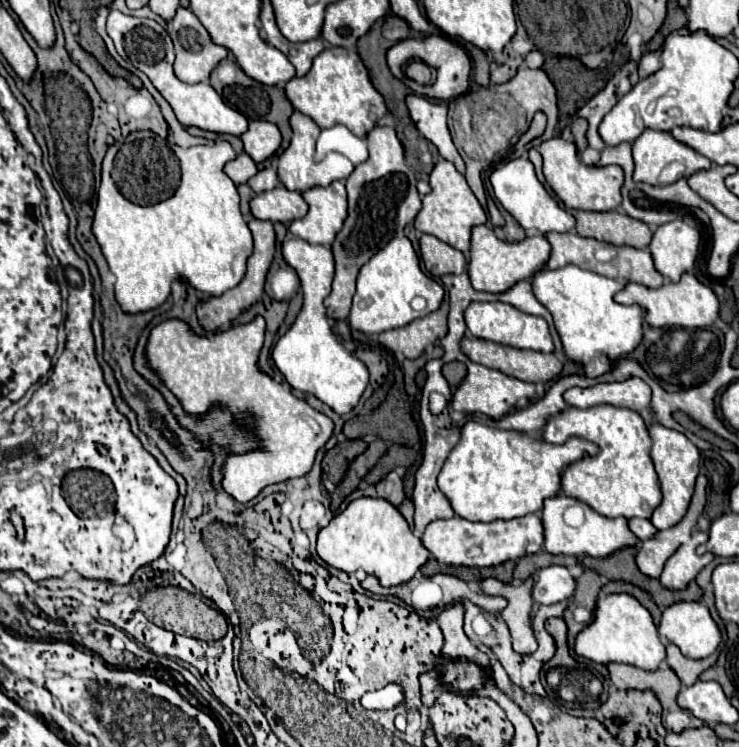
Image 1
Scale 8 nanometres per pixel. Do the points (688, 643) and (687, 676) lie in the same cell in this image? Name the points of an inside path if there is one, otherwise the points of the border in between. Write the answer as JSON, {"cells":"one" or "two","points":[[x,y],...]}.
{"cells":"two","points":[[665,642],[677,645],[681,653],[689,657],[689,659],[704,659],[715,652]]}

